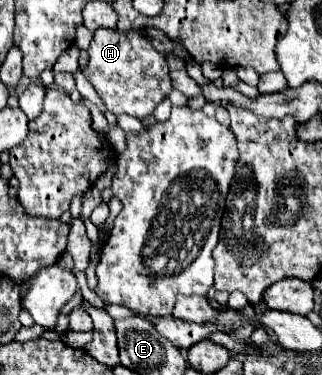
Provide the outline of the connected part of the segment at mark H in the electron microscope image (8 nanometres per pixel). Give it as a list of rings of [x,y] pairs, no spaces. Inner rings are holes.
[[[98,28],[90,42],[88,54],[90,60],[82,74],[96,88],[106,108],[116,116],[130,114],[142,120],[144,116],[150,116],[154,108],[172,92],[166,56],[152,46],[144,30],[118,32],[110,28]]]

